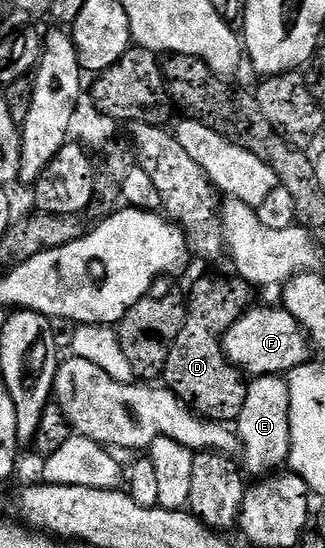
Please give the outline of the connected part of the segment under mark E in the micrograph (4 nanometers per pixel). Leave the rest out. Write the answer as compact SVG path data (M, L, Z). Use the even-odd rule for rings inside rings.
M282 375L260 376L248 383L245 406L241 406L237 421L237 435L241 445L241 457L243 456L242 467L248 473L251 471L255 478L278 473L288 463L291 455L289 410L289 386Z

